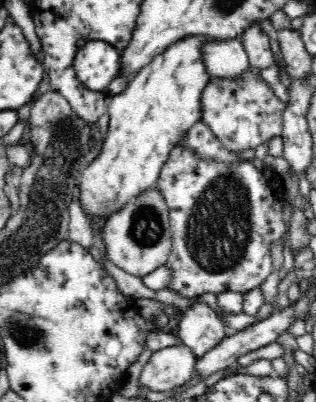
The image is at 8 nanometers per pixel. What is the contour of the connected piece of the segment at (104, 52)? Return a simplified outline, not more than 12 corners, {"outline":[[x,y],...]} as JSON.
{"outline":[[86,42],[73,68],[90,91],[110,88],[119,74],[120,50]]}

